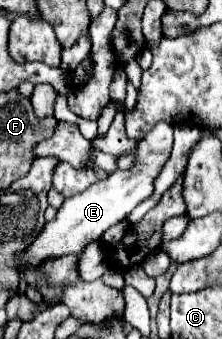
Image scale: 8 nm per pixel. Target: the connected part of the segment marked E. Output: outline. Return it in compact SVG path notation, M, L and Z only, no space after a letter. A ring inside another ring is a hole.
M158 122L140 142L138 150L134 152L138 162L132 170L116 170L106 180L94 182L88 190L66 198L60 210L56 212L56 218L52 222L46 222L42 232L36 236L36 240L20 254L18 258L18 274L20 282L19 295L25 294L27 282L24 280L24 270L40 266L46 260L68 256L68 254L80 254L90 242L100 240L100 236L114 224L118 224L122 218L126 218L142 200L146 200L154 192L154 178L166 164L172 152L172 126L166 122ZM50 246L50 248L48 248Z

